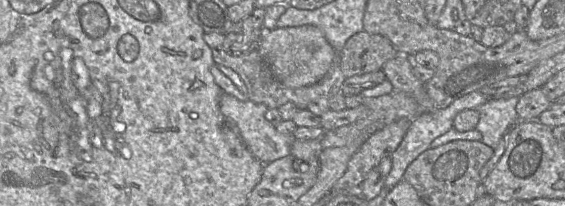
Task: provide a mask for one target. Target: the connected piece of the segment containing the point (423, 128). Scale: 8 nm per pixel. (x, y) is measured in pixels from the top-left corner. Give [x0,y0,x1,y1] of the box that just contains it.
[385,75,524,189]

